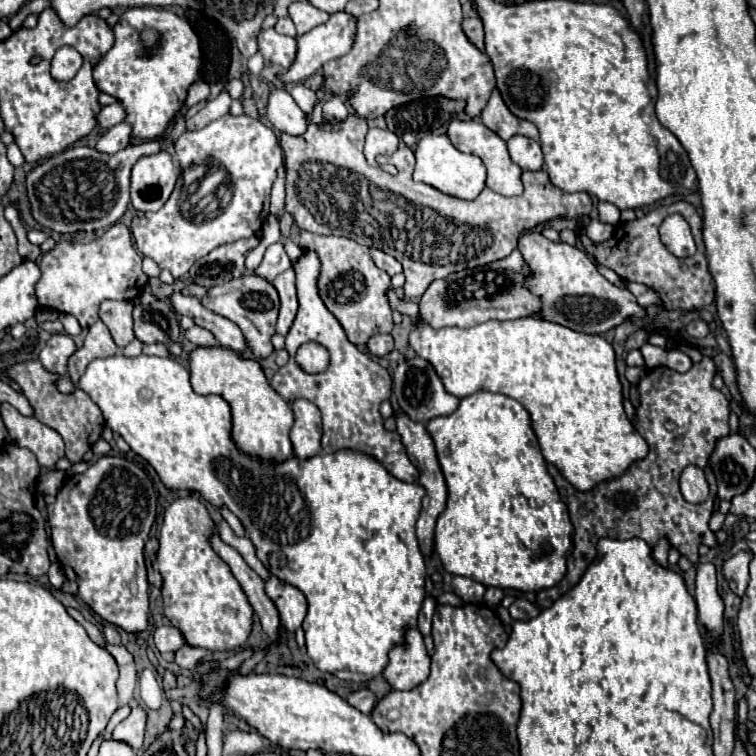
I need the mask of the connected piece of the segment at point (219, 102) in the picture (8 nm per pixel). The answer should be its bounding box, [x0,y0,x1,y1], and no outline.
[187,91,231,131]

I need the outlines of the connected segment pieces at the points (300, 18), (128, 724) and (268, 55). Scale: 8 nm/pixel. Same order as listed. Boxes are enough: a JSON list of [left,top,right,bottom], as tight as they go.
[[293,3,329,35],[111,707,147,749],[257,29,297,69]]

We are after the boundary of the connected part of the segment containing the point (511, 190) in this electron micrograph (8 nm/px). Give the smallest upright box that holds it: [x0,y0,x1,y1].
[447,121,523,195]

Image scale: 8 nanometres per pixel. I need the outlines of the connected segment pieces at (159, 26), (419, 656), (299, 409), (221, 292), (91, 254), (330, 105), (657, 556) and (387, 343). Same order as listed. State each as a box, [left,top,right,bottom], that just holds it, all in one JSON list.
[[93,7,199,139],[383,629,429,691],[291,399,321,457],[201,275,279,359],[35,223,147,329],[323,97,349,123],[653,539,669,567],[365,333,393,357]]

